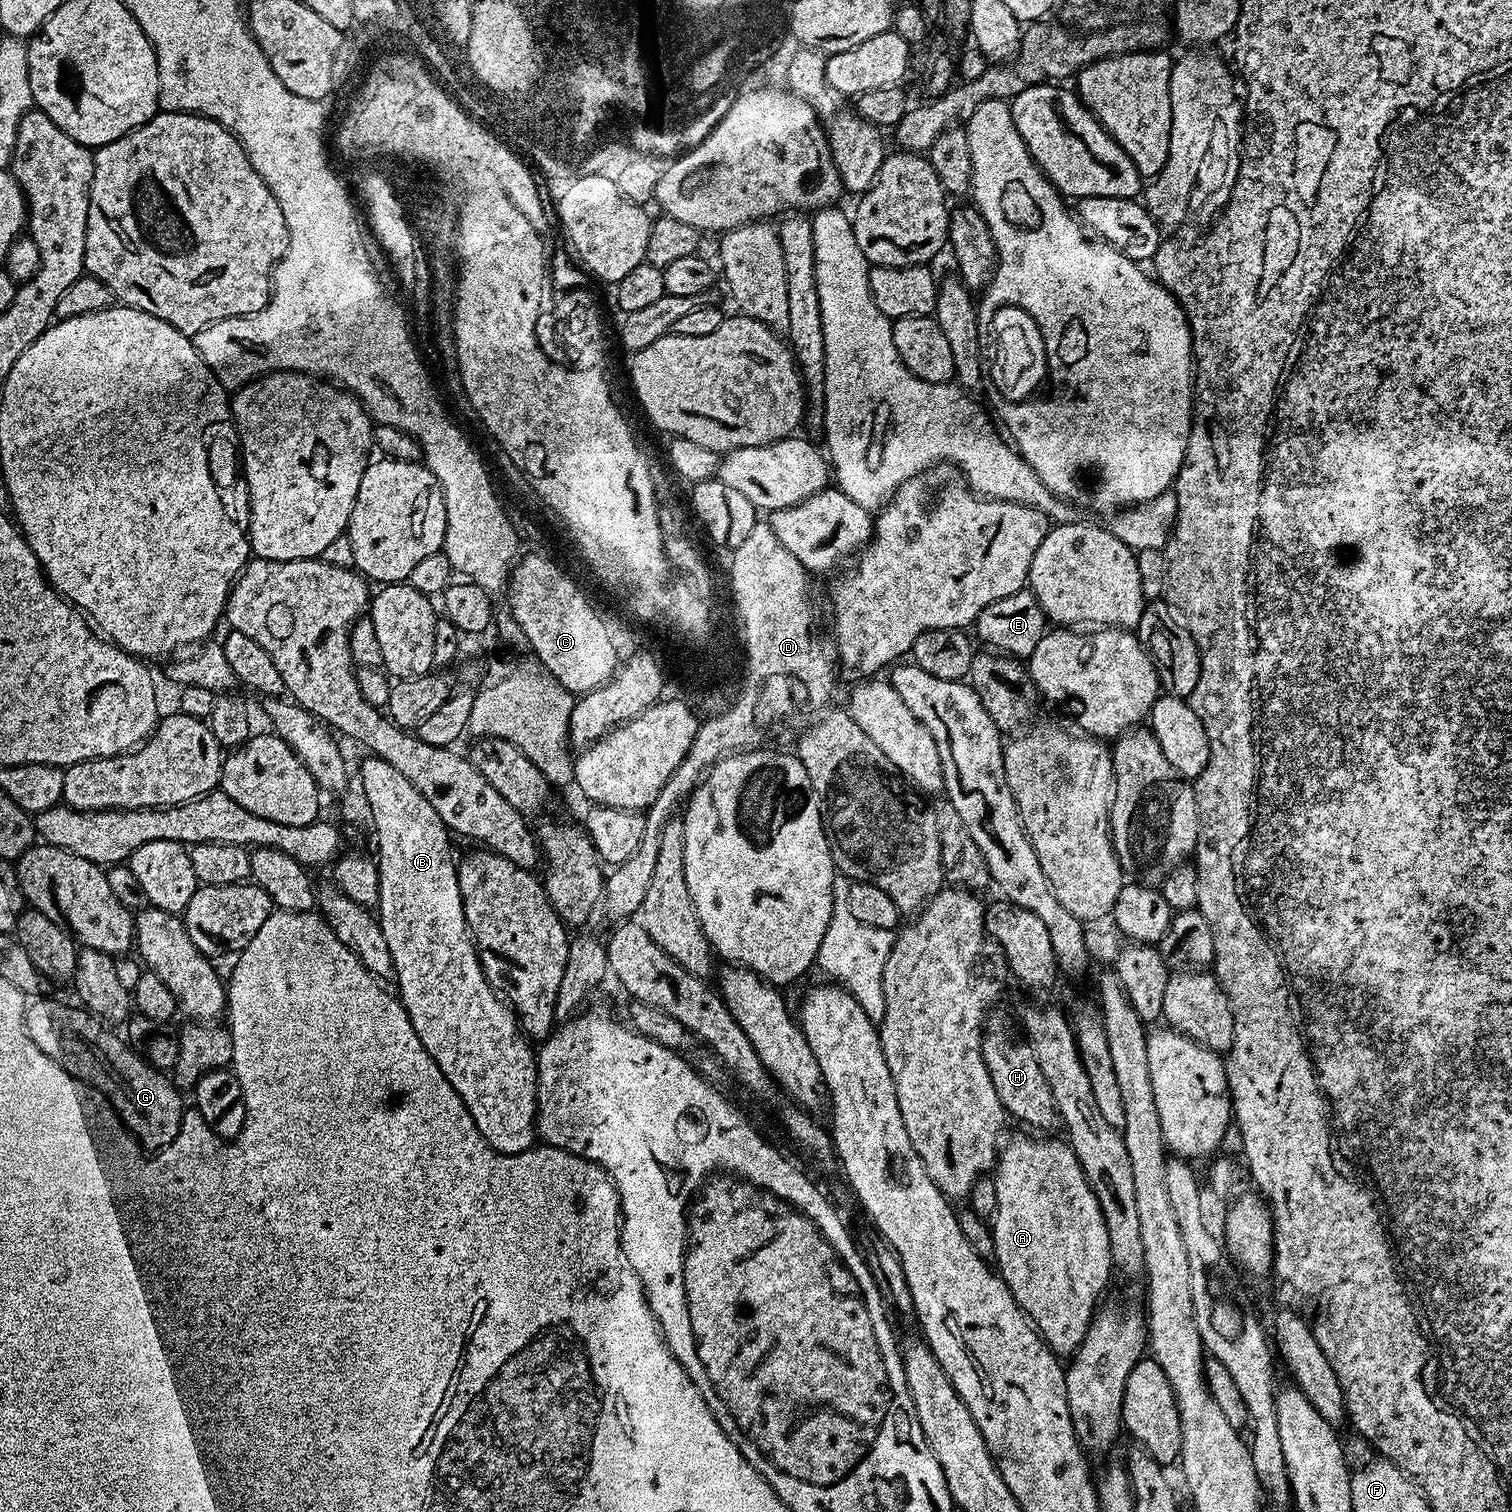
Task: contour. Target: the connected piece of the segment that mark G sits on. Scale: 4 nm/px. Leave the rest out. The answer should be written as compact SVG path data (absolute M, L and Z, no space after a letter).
M36 998L25 1007L24 1030L32 1039L32 1044L38 1046L42 1054L56 1063L57 1068L64 1069L67 1075L78 1078L80 1083L88 1085L89 1089L101 1092L105 1100L111 1102L113 1109L118 1113L121 1121L127 1126L136 1143L144 1150L159 1150L168 1147L168 1143L182 1131L186 1115L181 1089L177 1088L171 1079L168 1080L161 1069L148 1063L129 1046L121 1037L116 1037L111 1027L105 1026L91 1012L83 1007L71 1008L60 1000L53 998Z

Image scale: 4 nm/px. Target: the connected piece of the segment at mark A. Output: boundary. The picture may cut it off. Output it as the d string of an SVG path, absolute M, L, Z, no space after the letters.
M1030 1135L1016 1136L1009 1144L1007 1141L999 1149L994 1165L998 1206L990 1227L996 1251L995 1267L1049 1348L1057 1356L1068 1358L1086 1338L1086 1330L1101 1299L1099 1296L1108 1284L1108 1275L1113 1275L1110 1238L1106 1234L1106 1218L1102 1218L1098 1198L1090 1182L1086 1182L1086 1174L1072 1145L1063 1139L1039 1140L1039 1135Z

